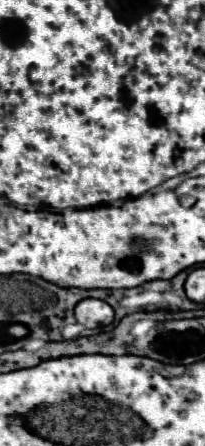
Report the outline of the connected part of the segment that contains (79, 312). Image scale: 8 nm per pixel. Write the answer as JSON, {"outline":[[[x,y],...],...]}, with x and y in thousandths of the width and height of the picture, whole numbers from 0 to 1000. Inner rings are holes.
{"outline":[[[405,670],[366,688],[376,724],[395,724],[424,738],[463,738],[493,729],[551,724],[551,693],[483,670]]]}

